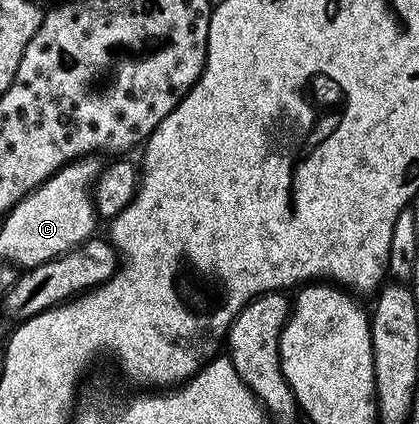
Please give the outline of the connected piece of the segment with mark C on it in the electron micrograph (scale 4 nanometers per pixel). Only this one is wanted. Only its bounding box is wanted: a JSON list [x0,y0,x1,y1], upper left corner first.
[21,156,97,269]

